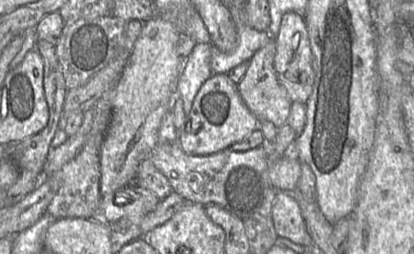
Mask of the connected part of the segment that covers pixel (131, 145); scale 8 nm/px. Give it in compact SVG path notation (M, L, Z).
M162 18L142 25L114 87L111 121L99 149L101 197L116 193L137 177L139 165L158 144L160 124L181 75L181 58L176 52L179 36L175 26Z

